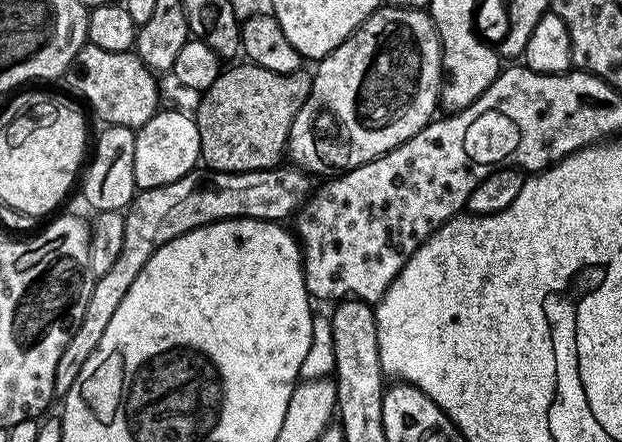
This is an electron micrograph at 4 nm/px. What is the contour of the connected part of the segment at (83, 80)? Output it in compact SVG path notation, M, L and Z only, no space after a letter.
M87 42L72 61L69 79L71 89L86 99L87 105L103 119L103 124L111 127L140 128L160 110L155 72L146 67L133 50L108 53L108 49Z

